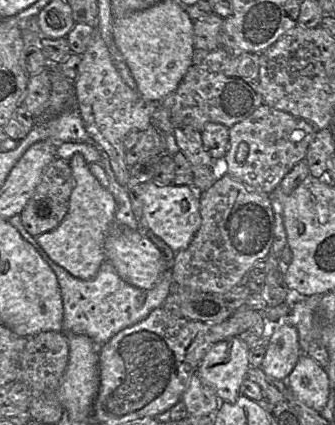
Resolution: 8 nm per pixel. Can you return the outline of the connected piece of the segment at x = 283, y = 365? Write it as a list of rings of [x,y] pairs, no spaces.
[[[282,322],[275,328],[267,343],[261,368],[268,376],[285,381],[302,353],[297,329]]]

